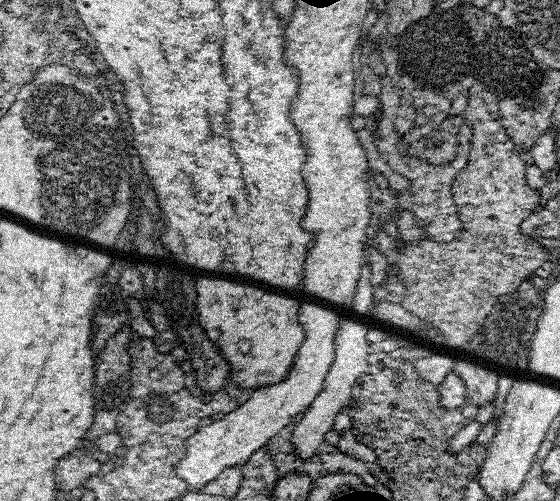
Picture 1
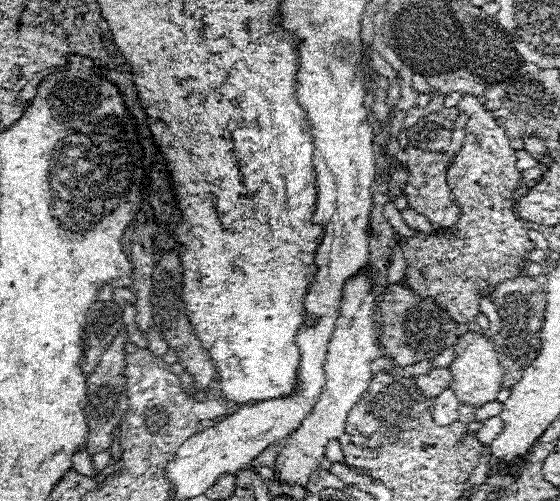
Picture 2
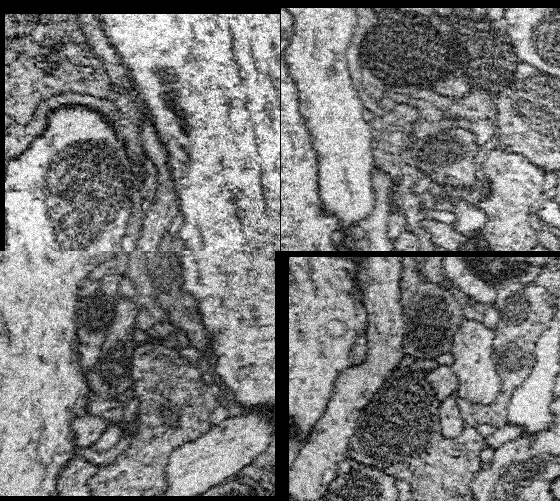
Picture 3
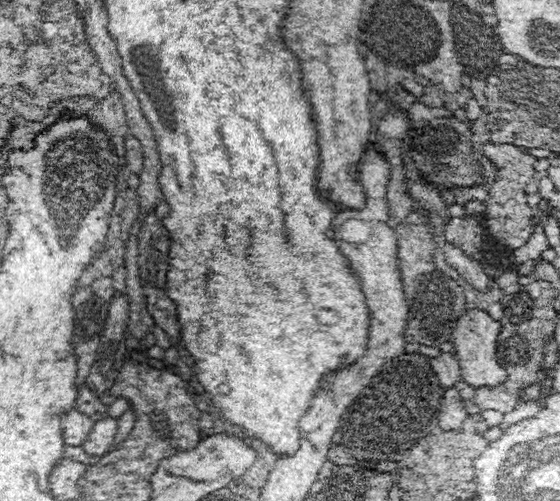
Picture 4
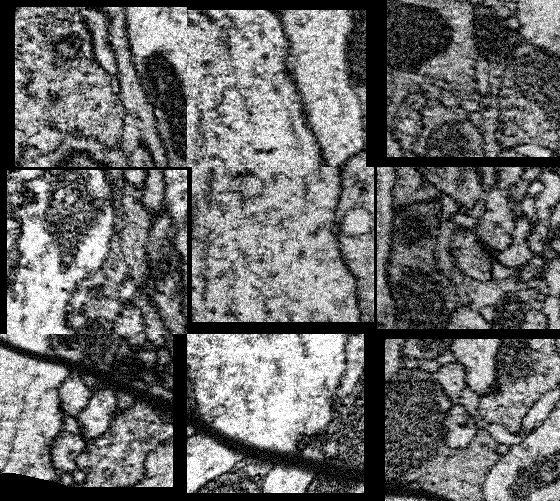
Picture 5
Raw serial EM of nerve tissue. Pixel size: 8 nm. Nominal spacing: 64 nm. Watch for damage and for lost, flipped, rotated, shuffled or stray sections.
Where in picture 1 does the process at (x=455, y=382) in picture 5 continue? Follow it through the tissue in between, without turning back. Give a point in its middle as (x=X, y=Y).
(x=433, y=371)

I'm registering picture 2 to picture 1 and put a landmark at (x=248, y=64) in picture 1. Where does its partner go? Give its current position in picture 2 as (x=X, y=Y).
(x=247, y=30)

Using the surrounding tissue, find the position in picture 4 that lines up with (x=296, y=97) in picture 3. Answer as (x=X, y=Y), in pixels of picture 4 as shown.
(x=291, y=76)

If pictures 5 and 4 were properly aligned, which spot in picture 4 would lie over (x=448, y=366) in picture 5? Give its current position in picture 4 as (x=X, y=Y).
(x=447, y=349)

